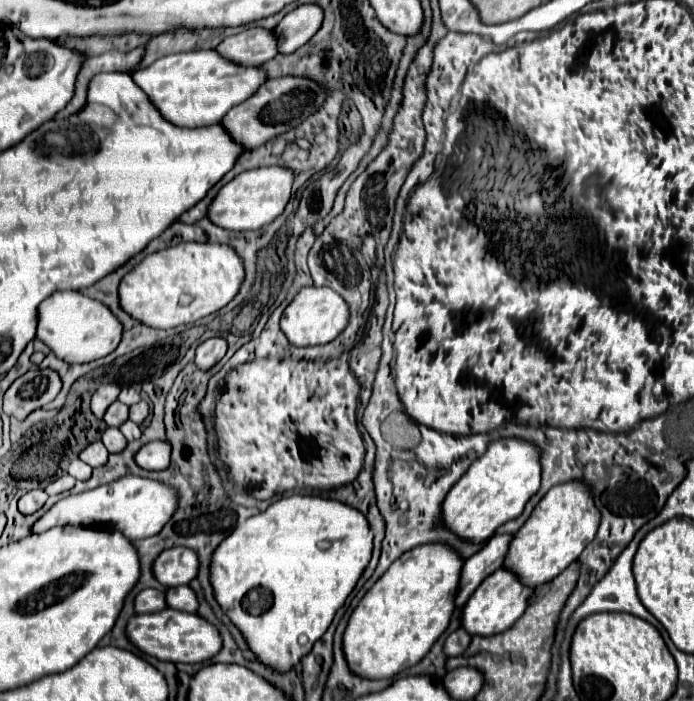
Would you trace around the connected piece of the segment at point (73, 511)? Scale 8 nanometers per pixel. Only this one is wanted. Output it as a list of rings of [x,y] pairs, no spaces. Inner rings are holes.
[[[124,476],[112,484],[98,486],[78,496],[62,498],[30,528],[30,532],[40,534],[54,526],[76,524],[90,528],[112,528],[122,532],[130,542],[134,542],[140,538],[156,536],[162,530],[162,526],[172,518],[176,508],[178,508],[178,494],[174,492],[174,488],[140,476]]]

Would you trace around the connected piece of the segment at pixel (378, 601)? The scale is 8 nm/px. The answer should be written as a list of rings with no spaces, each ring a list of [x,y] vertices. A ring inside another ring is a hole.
[[[424,544],[402,554],[350,614],[342,638],[350,670],[382,680],[418,664],[450,624],[462,564],[464,560],[444,544]]]

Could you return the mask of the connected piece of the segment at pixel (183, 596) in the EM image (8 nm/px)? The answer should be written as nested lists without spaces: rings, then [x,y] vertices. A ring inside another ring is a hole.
[[[190,586],[168,588],[166,590],[166,602],[168,602],[168,608],[174,608],[174,610],[192,612],[192,614],[198,610],[198,600],[196,600],[196,594],[192,592]]]

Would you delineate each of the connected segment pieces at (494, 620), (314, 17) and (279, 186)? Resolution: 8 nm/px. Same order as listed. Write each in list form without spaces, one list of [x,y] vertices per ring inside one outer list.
[[[500,568],[494,574],[490,574],[478,588],[476,592],[468,598],[466,606],[462,608],[462,618],[460,618],[460,626],[470,634],[470,636],[494,636],[504,632],[506,628],[510,628],[526,610],[528,598],[532,594],[534,588],[528,588],[524,584],[518,582],[518,578]]]
[[[304,4],[288,12],[272,30],[278,36],[278,54],[296,52],[302,44],[306,44],[318,32],[322,18],[322,8],[316,4]]]
[[[280,166],[242,172],[218,190],[216,198],[208,206],[208,220],[224,230],[236,230],[236,232],[258,230],[284,212],[290,200],[292,182],[294,182],[294,174],[288,168],[280,168]]]

